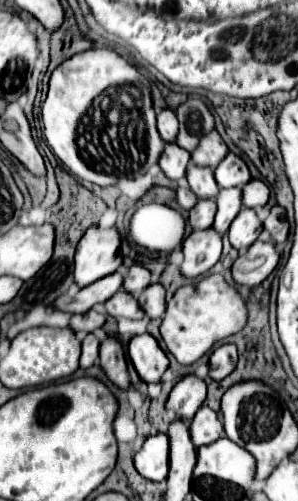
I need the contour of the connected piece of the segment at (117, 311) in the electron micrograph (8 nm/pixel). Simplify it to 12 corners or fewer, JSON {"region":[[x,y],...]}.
{"region":[[124,292],[104,302],[112,318],[144,318],[136,298]]}

